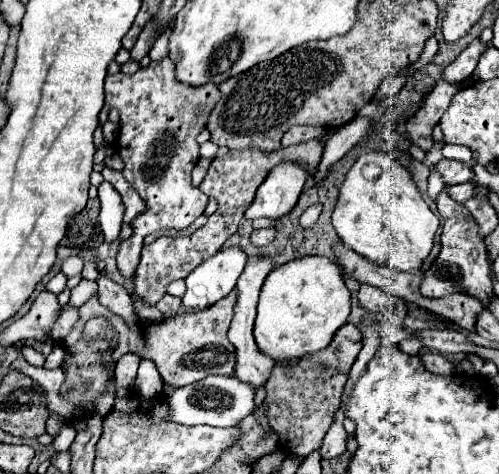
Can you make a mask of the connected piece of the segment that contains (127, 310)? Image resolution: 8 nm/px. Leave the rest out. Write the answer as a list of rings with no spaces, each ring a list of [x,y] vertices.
[[[99,276],[97,280],[99,284],[99,304],[105,306],[107,310],[115,312],[117,316],[121,316],[123,320],[127,320],[125,324],[127,326],[133,326],[139,322],[139,316],[135,312],[135,306],[133,306],[133,300],[129,296],[129,292],[115,284],[113,280],[109,280],[107,276]]]

